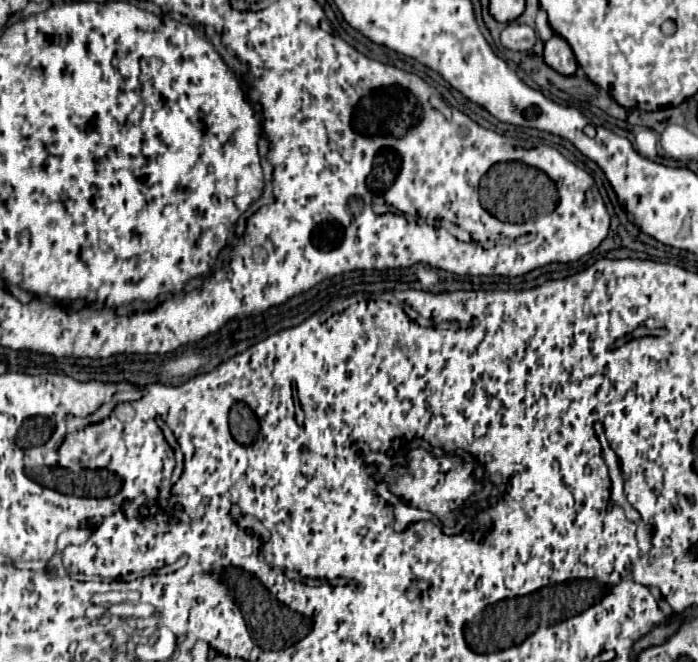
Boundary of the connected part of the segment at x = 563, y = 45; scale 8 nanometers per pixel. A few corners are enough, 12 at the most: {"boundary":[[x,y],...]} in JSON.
{"boundary":[[557,34],[545,44],[545,62],[563,76],[577,72],[571,46]]}

